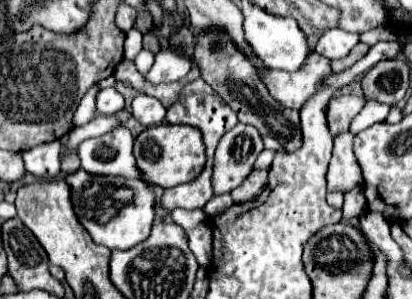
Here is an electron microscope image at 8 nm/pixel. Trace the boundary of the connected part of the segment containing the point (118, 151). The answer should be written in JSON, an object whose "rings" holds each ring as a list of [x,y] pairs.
{"rings":[[[118,124],[100,138],[84,140],[78,146],[82,168],[90,174],[114,174],[126,178],[140,178],[132,156],[134,138],[130,130]]]}

